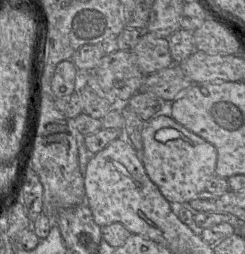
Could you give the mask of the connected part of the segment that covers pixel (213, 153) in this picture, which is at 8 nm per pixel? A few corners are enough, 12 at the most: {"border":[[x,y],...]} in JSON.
{"border":[[171,117],[145,122],[141,161],[172,206],[206,191],[217,149]]}

